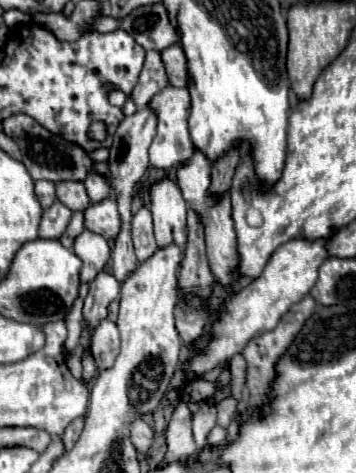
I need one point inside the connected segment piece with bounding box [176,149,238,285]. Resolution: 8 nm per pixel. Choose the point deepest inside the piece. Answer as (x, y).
(194, 176)

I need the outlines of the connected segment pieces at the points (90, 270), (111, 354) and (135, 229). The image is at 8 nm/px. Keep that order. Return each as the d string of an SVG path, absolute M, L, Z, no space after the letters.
M84 229L72 245L72 251L82 259L82 269L80 269L80 281L90 283L98 271L106 267L106 261L110 257L110 245L104 237Z
M108 319L100 321L94 327L94 335L92 335L92 357L100 371L112 367L118 355L118 347L120 347L120 335L116 323Z
M146 205L138 207L138 211L134 213L134 219L132 219L132 241L134 241L136 257L140 261L148 259L158 249L156 237L154 237L154 229L152 229L152 215L150 215L150 209Z

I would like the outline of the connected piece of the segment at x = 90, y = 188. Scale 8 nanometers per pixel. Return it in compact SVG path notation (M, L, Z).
M88 173L82 183L84 183L86 191L88 191L88 197L90 197L94 203L96 203L96 201L102 201L102 199L106 199L106 197L110 197L110 191L108 191L108 187L106 187L106 183L104 183L104 179L102 179L100 175Z

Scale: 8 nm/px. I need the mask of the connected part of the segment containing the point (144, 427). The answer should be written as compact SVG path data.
M136 417L136 419L128 425L128 431L130 431L130 439L132 439L134 447L136 447L138 451L146 453L148 447L152 445L152 437L154 437L150 425L148 425L142 417Z

